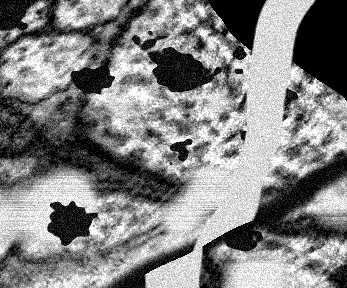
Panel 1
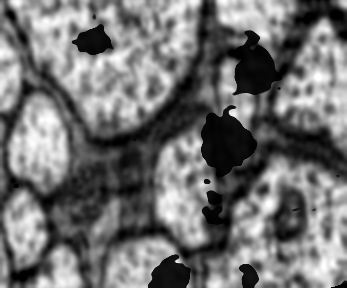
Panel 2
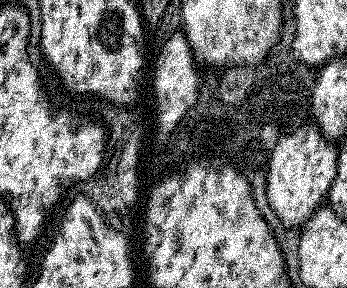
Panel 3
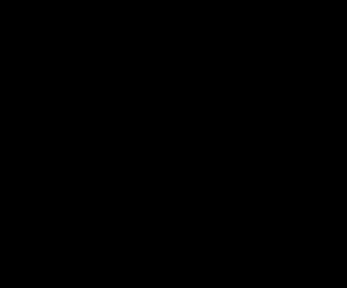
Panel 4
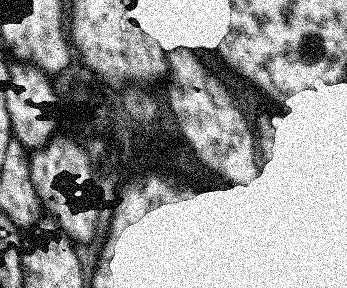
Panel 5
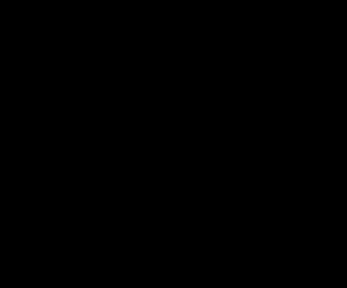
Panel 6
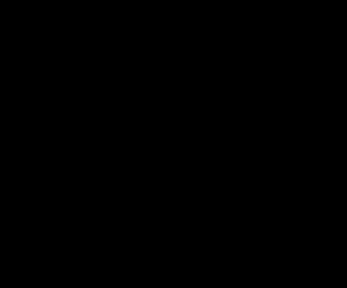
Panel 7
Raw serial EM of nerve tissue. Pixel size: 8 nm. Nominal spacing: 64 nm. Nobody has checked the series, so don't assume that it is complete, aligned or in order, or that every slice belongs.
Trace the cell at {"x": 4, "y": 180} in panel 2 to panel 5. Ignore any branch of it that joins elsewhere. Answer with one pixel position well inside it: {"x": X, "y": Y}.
{"x": 14, "y": 195}

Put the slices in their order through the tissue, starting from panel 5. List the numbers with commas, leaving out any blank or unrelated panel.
5, 3, 1, 2

